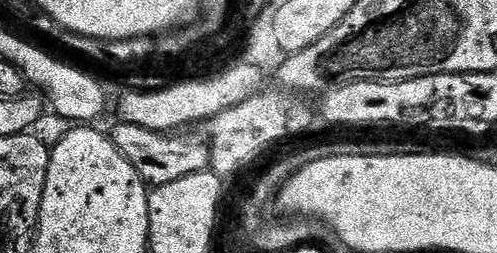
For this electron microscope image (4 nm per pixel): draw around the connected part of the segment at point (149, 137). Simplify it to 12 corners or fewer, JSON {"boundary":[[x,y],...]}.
{"boundary":[[118,121],[115,148],[150,187],[204,174],[210,147]]}

